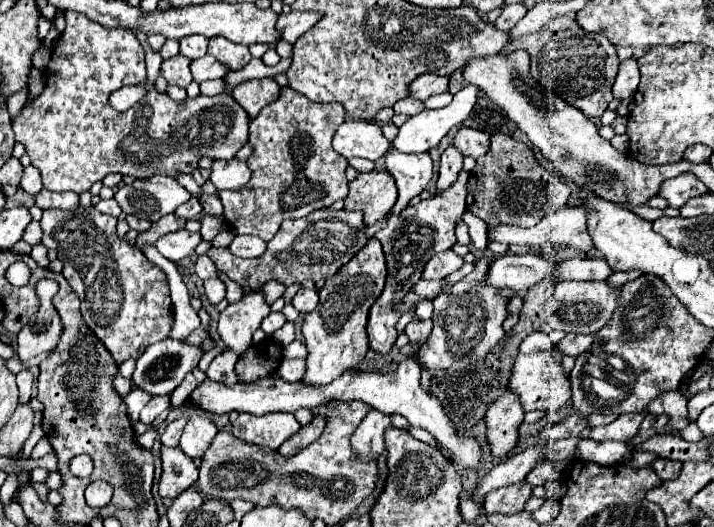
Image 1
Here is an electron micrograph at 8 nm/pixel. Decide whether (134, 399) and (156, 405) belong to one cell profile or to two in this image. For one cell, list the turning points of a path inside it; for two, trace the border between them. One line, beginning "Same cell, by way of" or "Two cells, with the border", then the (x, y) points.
Two cells, with the border (139, 420), (140, 411), (143, 411), (143, 408), (148, 404), (148, 401), (150, 401), (151, 396)

